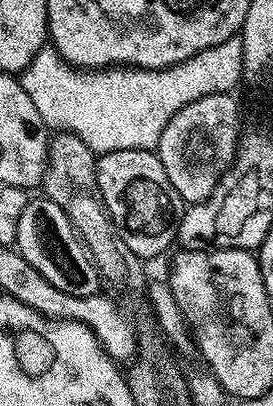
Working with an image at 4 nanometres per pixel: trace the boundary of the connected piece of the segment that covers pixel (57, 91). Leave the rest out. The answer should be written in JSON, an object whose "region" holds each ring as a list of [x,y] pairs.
{"region":[[[236,35],[225,39],[225,43],[217,43],[217,47],[209,47],[180,65],[170,65],[168,69],[136,69],[134,67],[108,67],[94,71],[84,71],[67,64],[60,58],[53,47],[45,47],[37,51],[37,55],[29,62],[21,74],[25,87],[25,95],[33,99],[33,107],[37,107],[37,115],[52,130],[66,131],[77,135],[81,143],[88,145],[96,155],[109,151],[125,151],[126,149],[154,150],[161,139],[161,131],[189,103],[201,99],[205,95],[231,93],[238,87],[243,75],[243,38]]]}

